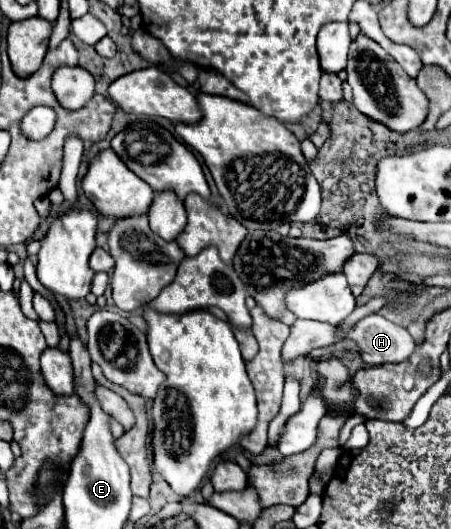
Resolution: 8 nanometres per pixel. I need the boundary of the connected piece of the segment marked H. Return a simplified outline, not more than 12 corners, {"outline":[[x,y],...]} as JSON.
{"outline":[[379,314],[345,336],[371,366],[405,362],[417,342]]}

